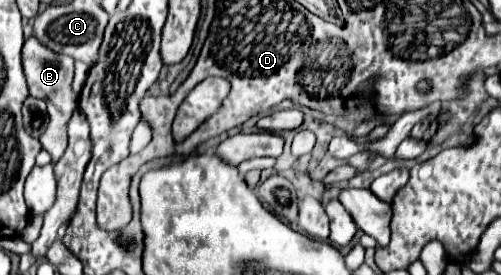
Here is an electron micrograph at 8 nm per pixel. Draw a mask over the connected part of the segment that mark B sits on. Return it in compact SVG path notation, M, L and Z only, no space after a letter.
M30 37L24 43L22 49L22 65L24 65L24 75L28 79L28 87L30 87L30 95L42 98L48 103L48 113L50 113L50 127L46 129L46 133L40 137L42 147L52 155L52 161L56 163L58 157L64 153L68 137L66 137L66 125L70 115L74 113L76 105L78 105L78 95L72 91L72 79L74 79L74 59L68 55L56 55L54 51L46 49L44 45L40 45L34 37Z

